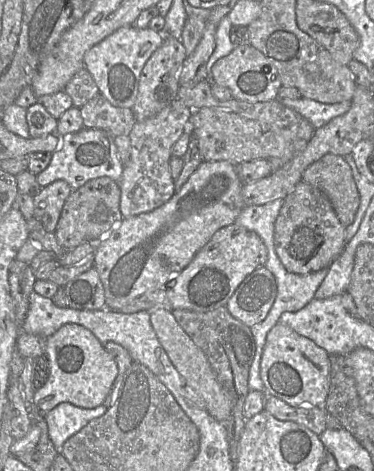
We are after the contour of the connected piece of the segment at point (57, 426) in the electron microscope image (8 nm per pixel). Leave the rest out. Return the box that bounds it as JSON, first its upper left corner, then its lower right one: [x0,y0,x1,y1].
[43,402,108,452]

